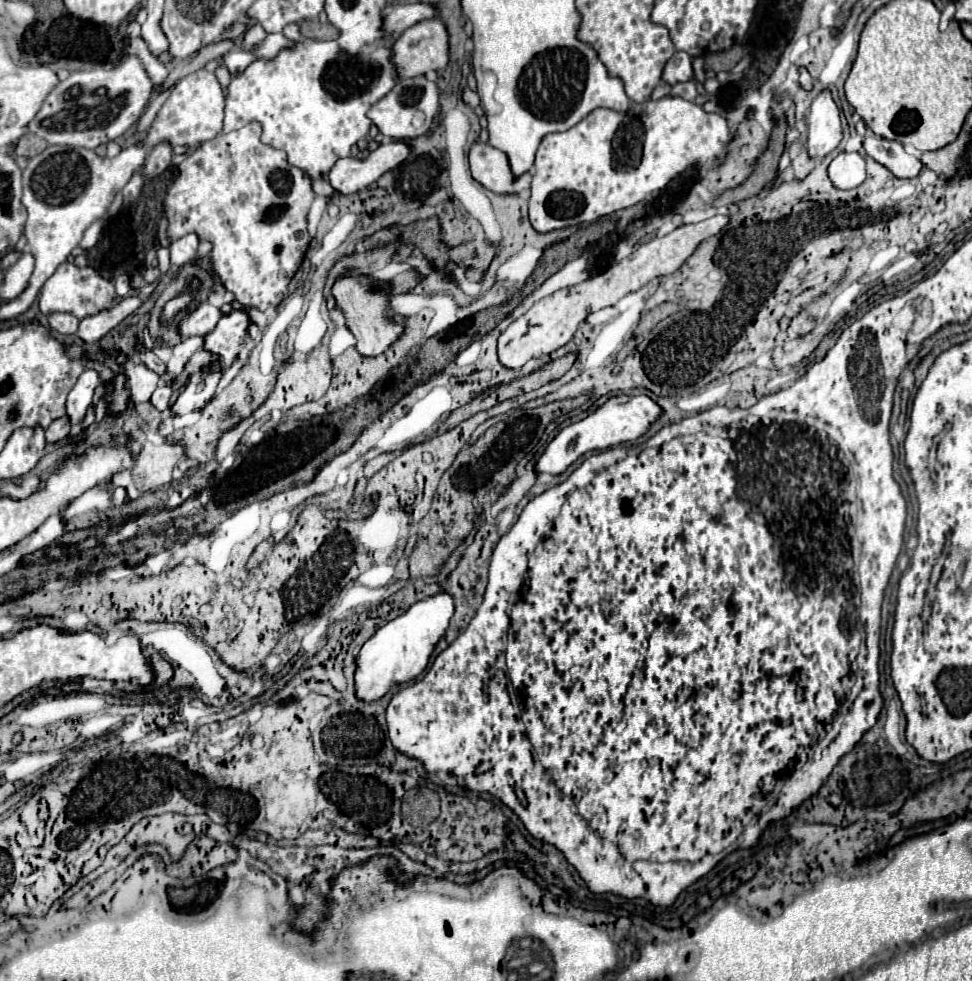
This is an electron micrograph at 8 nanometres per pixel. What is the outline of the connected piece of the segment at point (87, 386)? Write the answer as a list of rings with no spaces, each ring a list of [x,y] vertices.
[[[86,371],[78,377],[76,385],[72,387],[72,391],[68,393],[68,401],[66,401],[66,413],[70,417],[70,423],[76,425],[84,419],[86,409],[92,403],[92,395],[94,389],[98,387],[98,373],[96,371]]]

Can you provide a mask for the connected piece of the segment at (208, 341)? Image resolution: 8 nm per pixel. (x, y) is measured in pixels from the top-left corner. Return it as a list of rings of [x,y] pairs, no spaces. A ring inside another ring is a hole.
[[[234,309],[232,313],[220,317],[216,329],[210,335],[204,335],[202,349],[218,357],[210,363],[210,371],[226,373],[238,363],[240,351],[244,349],[248,339],[248,325],[248,313],[244,309]]]

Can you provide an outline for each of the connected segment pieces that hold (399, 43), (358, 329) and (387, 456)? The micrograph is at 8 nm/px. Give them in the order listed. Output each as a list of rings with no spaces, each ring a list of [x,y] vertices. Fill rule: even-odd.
[[[426,19],[426,21],[416,23],[414,27],[406,29],[392,45],[390,61],[394,65],[394,75],[398,79],[424,75],[428,71],[442,73],[448,65],[448,31],[446,31],[444,23],[440,23],[438,19]]]
[[[346,277],[334,285],[332,295],[336,297],[338,307],[344,311],[346,323],[348,323],[350,331],[354,333],[354,337],[358,339],[356,349],[362,355],[374,357],[378,353],[384,353],[402,335],[402,325],[398,325],[396,321],[390,321],[386,317],[386,303],[390,299],[388,283],[384,283],[384,281],[374,283],[368,277]]]
[[[392,451],[392,453],[384,453],[384,455],[378,455],[376,459],[368,461],[366,467],[364,467],[364,475],[366,475],[366,479],[370,479],[374,473],[378,473],[384,465],[388,465],[390,461],[394,461],[398,455],[400,455],[400,451]]]

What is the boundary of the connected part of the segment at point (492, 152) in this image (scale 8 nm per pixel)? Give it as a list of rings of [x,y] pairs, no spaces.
[[[476,143],[470,149],[470,171],[472,177],[484,185],[486,189],[498,193],[498,195],[510,195],[520,193],[522,189],[530,187],[530,173],[514,177],[506,153],[500,149],[494,149],[490,143]]]

